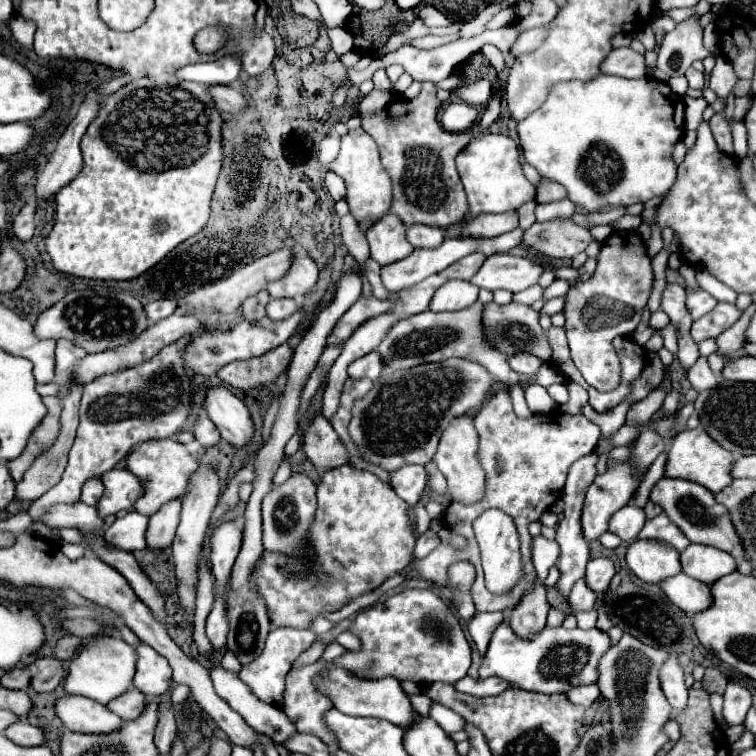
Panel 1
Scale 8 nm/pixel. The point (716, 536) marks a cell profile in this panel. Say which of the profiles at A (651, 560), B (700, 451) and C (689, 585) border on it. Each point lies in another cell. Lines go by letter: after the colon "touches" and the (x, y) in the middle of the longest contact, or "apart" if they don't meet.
A: apart
B: touches (692, 481)
C: apart

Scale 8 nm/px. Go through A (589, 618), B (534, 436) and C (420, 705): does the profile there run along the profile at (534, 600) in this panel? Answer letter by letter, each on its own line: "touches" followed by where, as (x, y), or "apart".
A: apart
B: touches (522, 596)
C: apart

